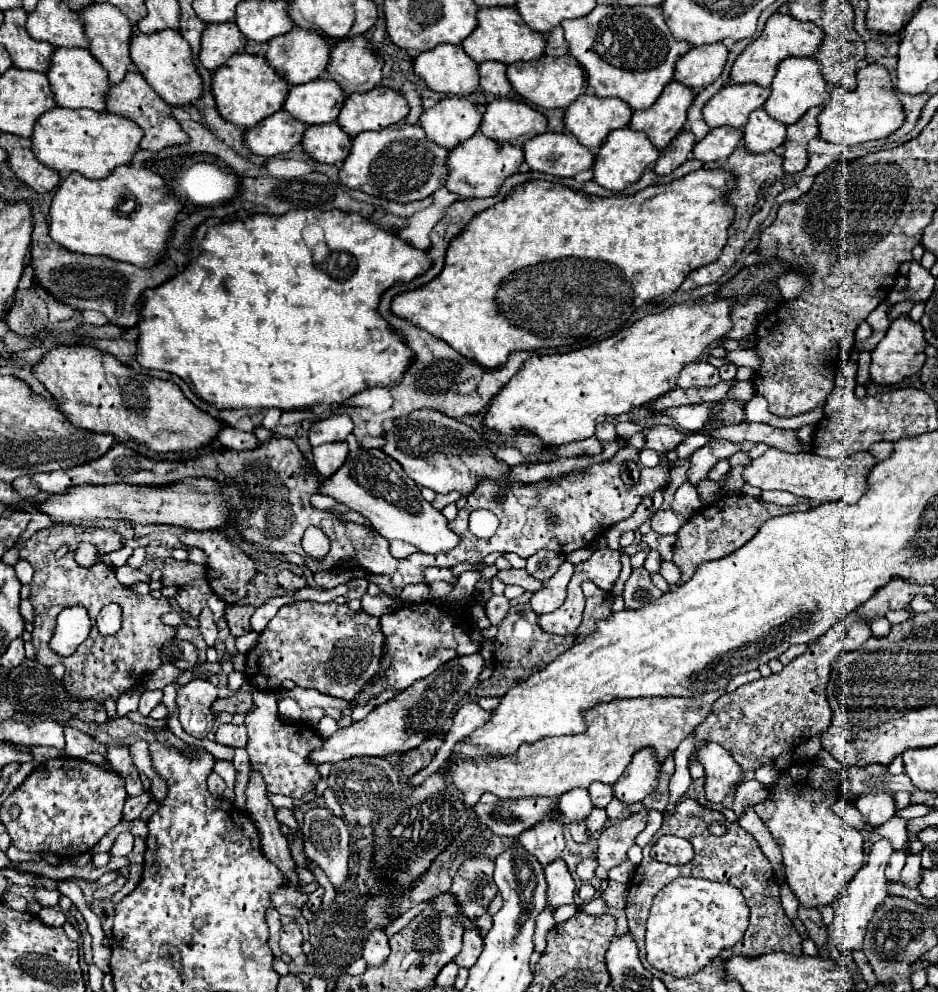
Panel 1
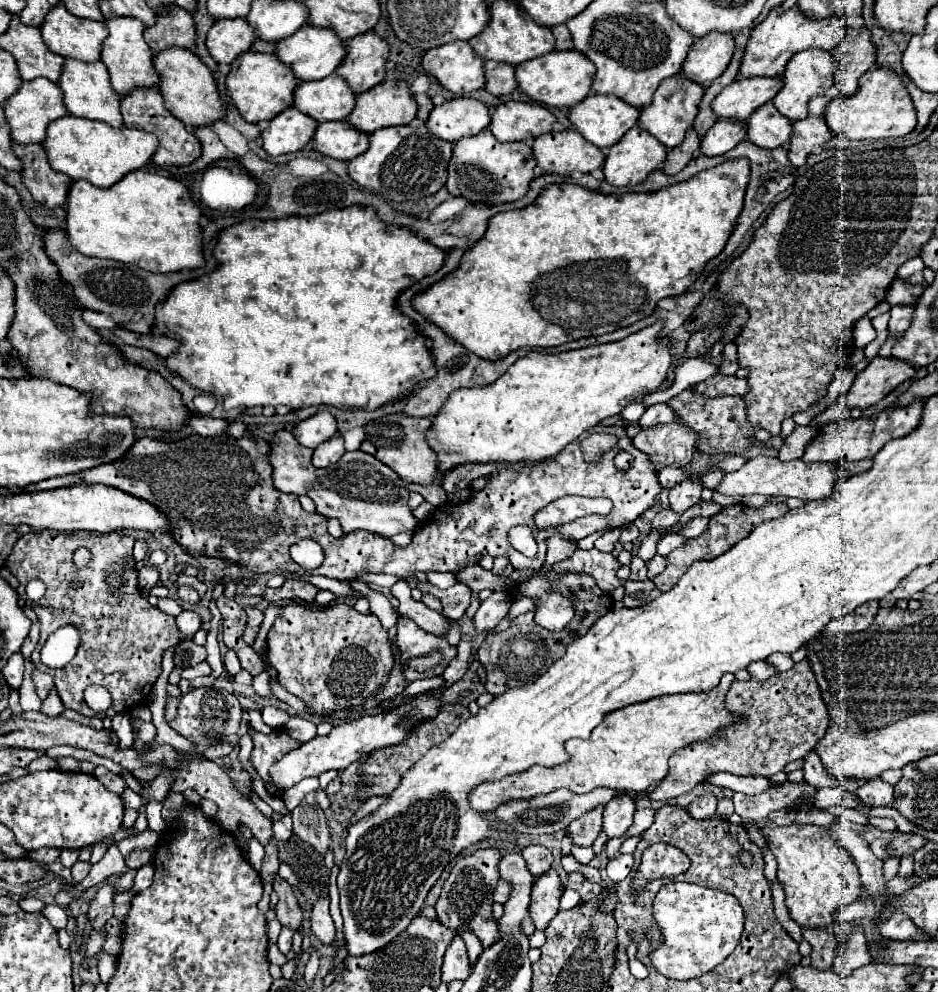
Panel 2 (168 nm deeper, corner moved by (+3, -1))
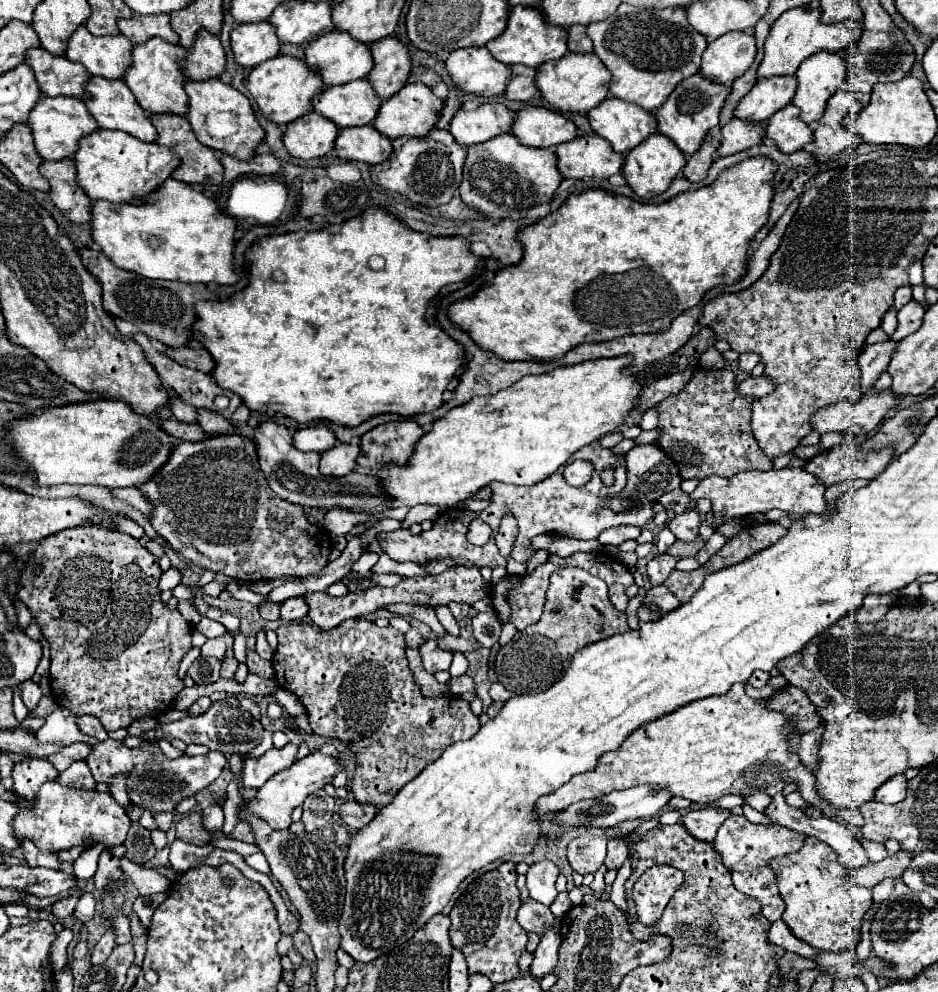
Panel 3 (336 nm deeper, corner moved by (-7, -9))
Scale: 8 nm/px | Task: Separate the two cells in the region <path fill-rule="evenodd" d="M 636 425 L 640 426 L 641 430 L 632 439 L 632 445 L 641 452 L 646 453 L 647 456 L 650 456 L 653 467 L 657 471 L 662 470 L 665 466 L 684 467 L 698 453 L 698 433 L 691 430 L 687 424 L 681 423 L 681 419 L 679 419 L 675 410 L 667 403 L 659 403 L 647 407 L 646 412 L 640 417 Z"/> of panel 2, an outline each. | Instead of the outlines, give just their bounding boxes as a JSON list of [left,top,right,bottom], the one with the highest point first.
[[636,403,681,429],[632,423,699,470]]

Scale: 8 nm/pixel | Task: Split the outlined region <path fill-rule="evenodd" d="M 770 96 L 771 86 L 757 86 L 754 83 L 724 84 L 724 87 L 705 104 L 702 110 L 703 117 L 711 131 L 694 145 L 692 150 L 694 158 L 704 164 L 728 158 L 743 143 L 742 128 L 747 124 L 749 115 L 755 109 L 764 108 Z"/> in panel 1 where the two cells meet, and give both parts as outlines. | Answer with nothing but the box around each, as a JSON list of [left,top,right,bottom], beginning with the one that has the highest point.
[[702,83,771,129],[693,126,743,164]]

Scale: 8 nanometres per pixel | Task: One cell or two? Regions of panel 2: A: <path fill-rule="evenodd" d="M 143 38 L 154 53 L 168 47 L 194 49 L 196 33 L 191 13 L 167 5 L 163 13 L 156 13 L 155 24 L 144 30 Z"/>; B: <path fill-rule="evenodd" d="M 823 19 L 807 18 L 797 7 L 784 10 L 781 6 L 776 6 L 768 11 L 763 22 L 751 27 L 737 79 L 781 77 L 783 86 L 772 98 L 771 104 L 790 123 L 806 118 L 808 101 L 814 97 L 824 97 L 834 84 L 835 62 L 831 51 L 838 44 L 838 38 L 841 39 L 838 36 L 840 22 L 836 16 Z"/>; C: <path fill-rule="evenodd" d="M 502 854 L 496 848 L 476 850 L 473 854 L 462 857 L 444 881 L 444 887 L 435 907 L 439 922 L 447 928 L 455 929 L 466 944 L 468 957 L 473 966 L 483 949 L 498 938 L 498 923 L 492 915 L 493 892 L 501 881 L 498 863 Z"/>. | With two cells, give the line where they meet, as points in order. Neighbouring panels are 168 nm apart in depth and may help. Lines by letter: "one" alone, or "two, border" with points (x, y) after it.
A: one
B: two, border (830, 51), (818, 48), (798, 51), (785, 64), (781, 76)
C: two, border (455, 929), (457, 927), (469, 929), (478, 938), (483, 948)

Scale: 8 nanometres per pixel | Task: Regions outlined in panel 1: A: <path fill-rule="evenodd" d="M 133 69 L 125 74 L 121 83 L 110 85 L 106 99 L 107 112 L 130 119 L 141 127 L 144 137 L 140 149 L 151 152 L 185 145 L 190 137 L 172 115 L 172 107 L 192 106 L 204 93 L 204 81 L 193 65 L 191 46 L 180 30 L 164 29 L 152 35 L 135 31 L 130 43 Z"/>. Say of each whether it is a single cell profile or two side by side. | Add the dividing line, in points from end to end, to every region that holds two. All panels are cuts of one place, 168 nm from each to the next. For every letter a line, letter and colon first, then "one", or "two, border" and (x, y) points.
A: two, border (133, 69), (152, 88), (172, 106)

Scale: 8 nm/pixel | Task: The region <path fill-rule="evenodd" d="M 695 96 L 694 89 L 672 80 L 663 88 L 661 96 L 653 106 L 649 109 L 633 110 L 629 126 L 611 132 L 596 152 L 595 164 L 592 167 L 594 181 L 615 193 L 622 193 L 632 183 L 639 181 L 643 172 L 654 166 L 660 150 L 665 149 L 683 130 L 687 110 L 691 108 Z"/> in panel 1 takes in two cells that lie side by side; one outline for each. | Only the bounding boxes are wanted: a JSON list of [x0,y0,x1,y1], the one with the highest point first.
[[629,80,694,150],[592,126,659,193]]

